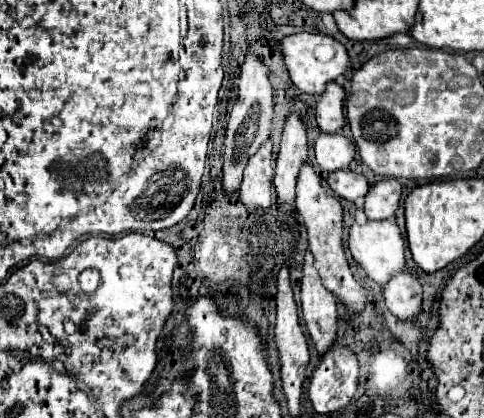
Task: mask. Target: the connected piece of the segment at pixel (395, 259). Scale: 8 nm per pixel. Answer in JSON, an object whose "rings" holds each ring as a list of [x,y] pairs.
{"rings":[[[389,219],[367,221],[363,225],[353,223],[349,229],[347,243],[349,243],[349,251],[351,251],[353,259],[365,269],[367,277],[379,285],[387,283],[387,279],[391,279],[391,275],[395,275],[395,271],[405,269],[405,241],[401,237],[397,223],[393,223]]]}

